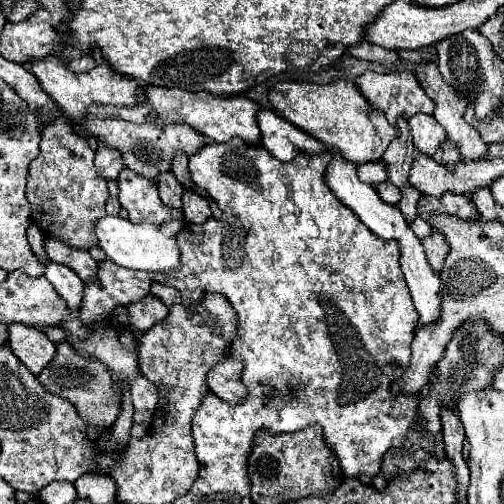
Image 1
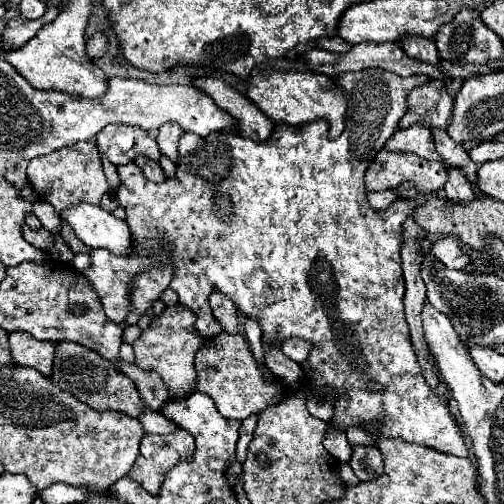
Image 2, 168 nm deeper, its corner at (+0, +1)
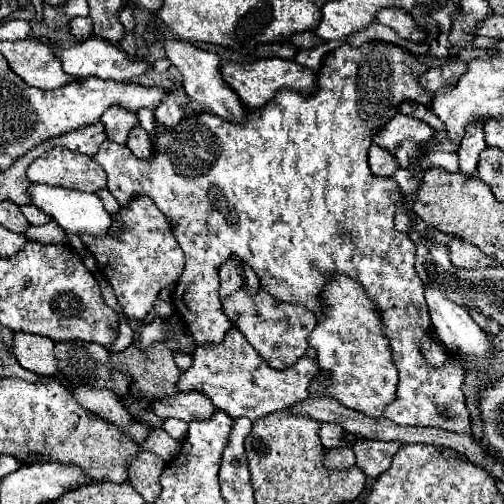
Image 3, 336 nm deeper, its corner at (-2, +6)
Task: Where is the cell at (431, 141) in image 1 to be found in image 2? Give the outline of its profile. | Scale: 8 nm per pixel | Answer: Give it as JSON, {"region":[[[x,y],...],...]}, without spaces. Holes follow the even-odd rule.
{"region":[[[410,125],[408,129],[398,129],[384,145],[388,151],[410,151],[418,157],[440,161],[442,157],[434,149],[434,139],[428,127]]]}

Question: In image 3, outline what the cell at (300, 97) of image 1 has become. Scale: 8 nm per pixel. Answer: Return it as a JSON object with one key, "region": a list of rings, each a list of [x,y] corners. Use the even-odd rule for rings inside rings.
{"region":[[[266,58],[266,60],[256,60],[256,62],[250,62],[250,64],[234,64],[234,62],[228,62],[222,66],[222,72],[224,72],[224,80],[230,84],[230,88],[234,88],[234,92],[240,96],[240,100],[252,110],[252,108],[262,108],[266,106],[274,94],[278,90],[292,90],[292,92],[300,92],[300,94],[310,94],[318,88],[318,82],[316,82],[316,74],[294,62],[294,60],[282,60],[282,58]]]}

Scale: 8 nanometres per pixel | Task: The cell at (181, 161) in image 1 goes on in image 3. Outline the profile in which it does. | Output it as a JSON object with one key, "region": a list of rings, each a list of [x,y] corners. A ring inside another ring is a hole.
{"region":[[[174,88],[166,100],[162,100],[162,104],[154,110],[154,116],[156,116],[156,122],[162,126],[162,128],[174,128],[182,118],[184,118],[184,112],[182,112],[182,104],[188,100],[188,96],[184,94],[182,88]]]}

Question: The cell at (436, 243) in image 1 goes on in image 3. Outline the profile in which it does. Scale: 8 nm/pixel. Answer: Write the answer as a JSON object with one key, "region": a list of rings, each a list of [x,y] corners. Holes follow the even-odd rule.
{"region":[[[452,238],[448,248],[450,248],[450,260],[454,262],[456,268],[476,270],[476,268],[486,268],[486,266],[498,266],[498,262],[494,258],[482,256],[482,252],[476,246],[466,244],[460,238]]]}

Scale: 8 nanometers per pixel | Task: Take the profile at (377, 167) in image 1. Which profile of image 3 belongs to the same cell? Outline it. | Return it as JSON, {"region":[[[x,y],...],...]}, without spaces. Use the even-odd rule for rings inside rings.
{"region":[[[374,144],[374,148],[370,148],[368,158],[370,158],[372,174],[380,176],[380,178],[388,178],[388,176],[392,176],[400,168],[396,156],[392,156],[392,152],[388,152],[386,148],[380,148],[376,144]]]}

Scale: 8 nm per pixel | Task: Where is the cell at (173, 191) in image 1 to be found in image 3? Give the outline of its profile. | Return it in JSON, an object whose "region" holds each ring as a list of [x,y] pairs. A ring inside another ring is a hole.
{"region":[[[134,128],[134,132],[130,132],[130,140],[126,142],[126,146],[130,146],[132,154],[140,160],[150,160],[152,158],[152,142],[150,142],[150,136],[146,134],[144,128]]]}

